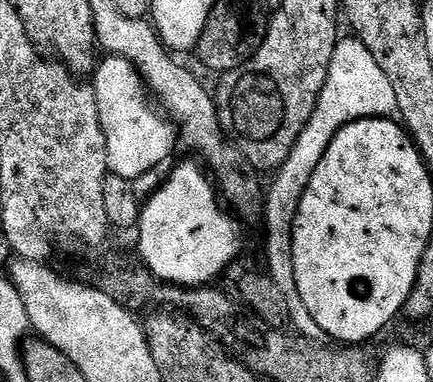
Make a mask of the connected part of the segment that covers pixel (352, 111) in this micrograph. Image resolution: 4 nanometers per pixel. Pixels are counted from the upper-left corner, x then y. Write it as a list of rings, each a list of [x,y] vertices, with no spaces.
[[[345,36],[340,39],[337,48],[333,50],[333,57],[329,64],[329,75],[325,86],[319,93],[317,106],[313,110],[309,122],[305,126],[297,144],[289,154],[289,160],[276,171],[277,177],[265,192],[263,221],[267,228],[265,238],[265,254],[267,256],[267,273],[273,280],[280,293],[288,303],[290,325],[292,329],[308,342],[323,344],[328,336],[317,324],[297,289],[296,269],[293,265],[293,224],[296,222],[297,208],[300,207],[302,196],[309,186],[309,180],[317,170],[317,164],[325,156],[328,145],[333,141],[341,128],[355,123],[357,120],[369,118],[385,118],[391,121],[398,119],[400,109],[397,95],[390,85],[389,76],[377,66],[373,54],[358,38]]]

